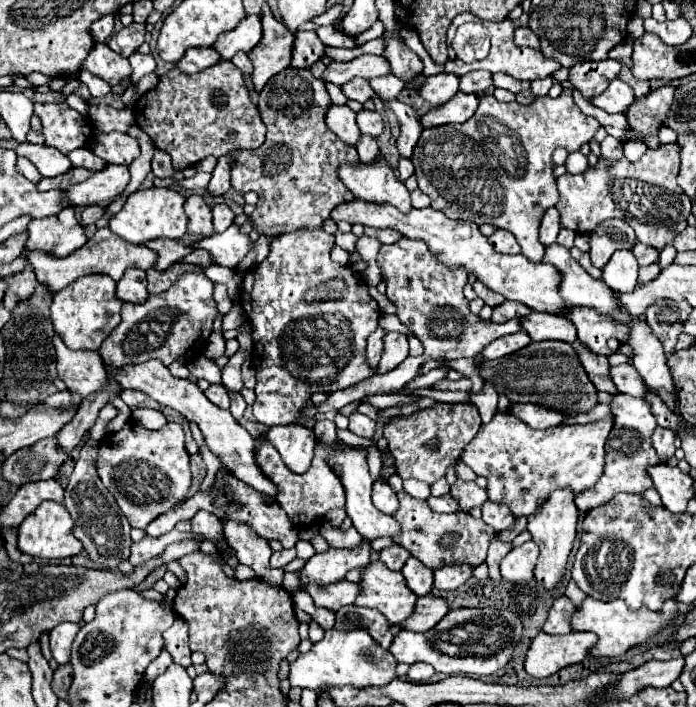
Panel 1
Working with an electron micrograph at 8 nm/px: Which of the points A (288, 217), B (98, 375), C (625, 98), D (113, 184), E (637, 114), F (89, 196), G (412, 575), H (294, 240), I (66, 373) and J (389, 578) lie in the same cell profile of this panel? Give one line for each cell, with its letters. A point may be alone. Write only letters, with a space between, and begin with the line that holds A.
A
B I
C
D F
E
G
H
J

